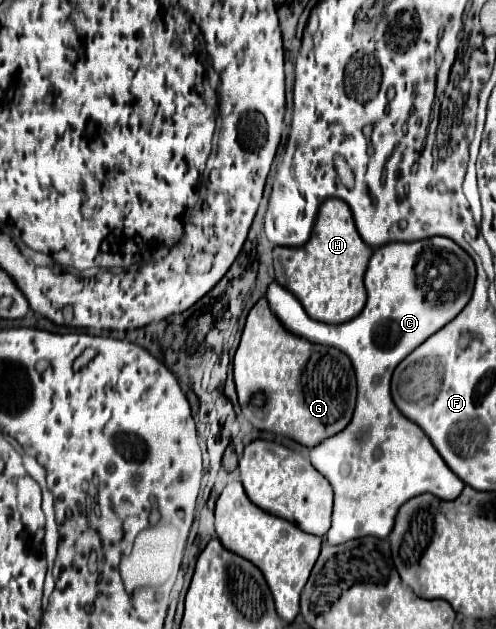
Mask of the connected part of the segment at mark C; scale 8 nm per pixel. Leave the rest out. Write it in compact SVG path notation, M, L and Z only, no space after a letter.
M429 237L429 239L415 241L415 243L387 243L383 247L377 247L373 251L373 257L371 257L367 273L364 275L367 305L355 319L341 323L341 325L329 325L329 323L321 323L321 321L307 317L303 305L299 305L295 295L291 295L279 283L269 285L267 299L281 323L291 333L305 337L311 343L341 349L353 361L353 367L357 373L359 393L357 393L357 407L355 407L351 423L341 433L327 437L323 443L319 443L311 449L313 467L323 477L329 479L329 483L335 491L333 523L325 535L327 543L341 545L351 539L359 539L359 537L367 537L367 535L385 539L393 529L393 521L395 521L399 507L405 501L409 501L411 497L417 497L421 493L435 493L435 497L439 497L439 499L455 499L463 491L465 483L447 467L443 457L433 447L431 439L421 431L419 425L409 421L395 407L391 393L389 393L389 381L393 375L393 369L413 349L417 349L425 339L429 339L433 333L437 333L441 327L445 327L451 319L455 319L455 315L469 303L471 293L473 293L473 283L475 283L473 259L451 239Z

